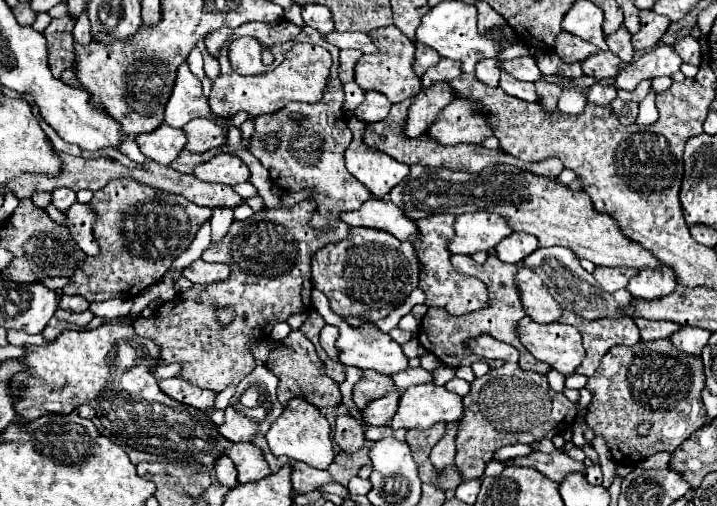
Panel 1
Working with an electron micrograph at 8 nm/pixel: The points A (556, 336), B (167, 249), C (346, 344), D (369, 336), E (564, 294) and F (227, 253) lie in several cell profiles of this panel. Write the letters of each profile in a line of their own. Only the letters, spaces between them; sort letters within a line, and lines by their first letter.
A
B
C D
E
F

